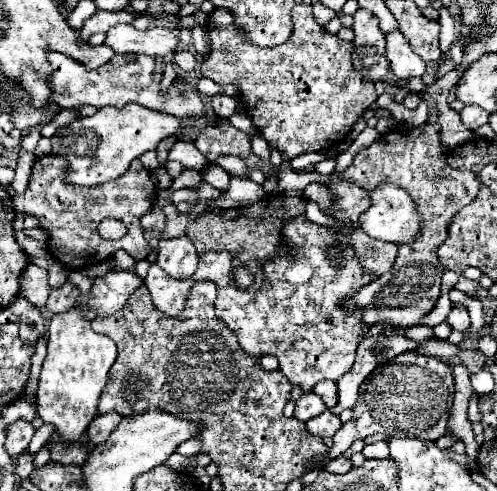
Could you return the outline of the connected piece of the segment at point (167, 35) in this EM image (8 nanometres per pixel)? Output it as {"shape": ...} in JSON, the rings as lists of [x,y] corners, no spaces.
{"shape":[[[118,24],[106,32],[106,46],[118,54],[148,54],[156,58],[170,58],[178,50],[178,36],[174,28],[136,30],[132,24]]]}

